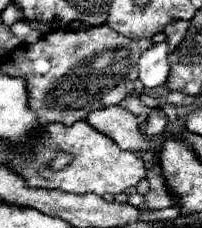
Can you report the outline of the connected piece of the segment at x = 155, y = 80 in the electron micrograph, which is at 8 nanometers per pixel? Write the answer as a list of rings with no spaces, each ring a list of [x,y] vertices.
[[[169,42],[153,44],[145,54],[139,58],[139,80],[145,84],[145,88],[155,88],[167,82],[171,64],[169,64]]]

